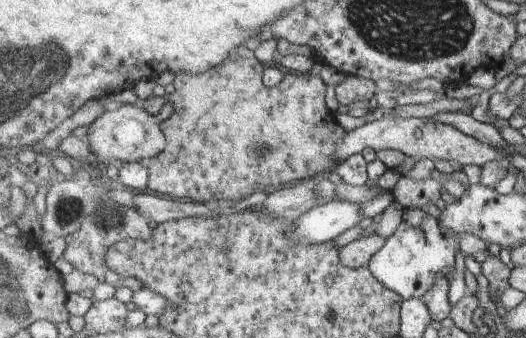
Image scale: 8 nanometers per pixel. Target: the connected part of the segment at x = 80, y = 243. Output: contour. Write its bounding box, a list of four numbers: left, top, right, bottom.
[64,200,154,292]

